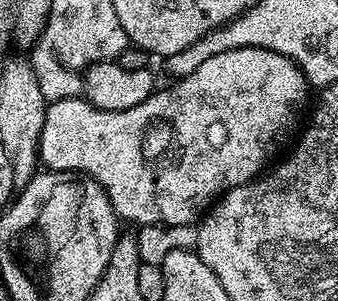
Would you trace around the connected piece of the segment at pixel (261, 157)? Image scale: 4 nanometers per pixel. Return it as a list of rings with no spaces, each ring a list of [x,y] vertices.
[[[240,48],[226,50],[222,54],[208,58],[206,62],[182,79],[175,79],[171,88],[159,87],[140,106],[132,106],[132,110],[100,110],[95,104],[85,98],[73,100],[55,100],[46,109],[44,130],[38,143],[38,158],[43,169],[63,174],[85,174],[101,184],[108,194],[119,221],[131,220],[134,226],[143,224],[194,224],[217,201],[226,195],[230,189],[249,184],[263,171],[262,164],[271,163],[270,155],[274,152],[274,143],[278,136],[286,136],[290,127],[298,120],[298,115],[306,108],[306,90],[308,83],[305,74],[288,57],[274,53],[270,49]]]

